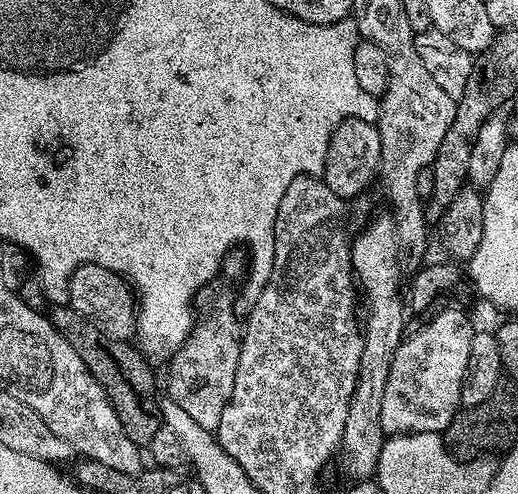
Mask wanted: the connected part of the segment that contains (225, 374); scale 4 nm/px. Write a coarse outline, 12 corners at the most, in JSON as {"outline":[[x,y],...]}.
{"outline":[[232,297],[200,300],[167,395],[216,432],[239,365]]}

